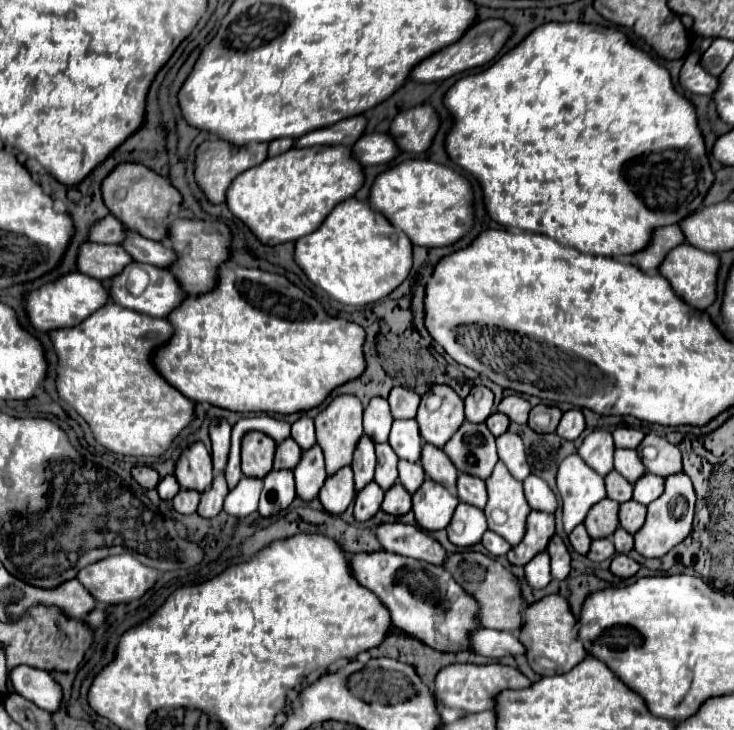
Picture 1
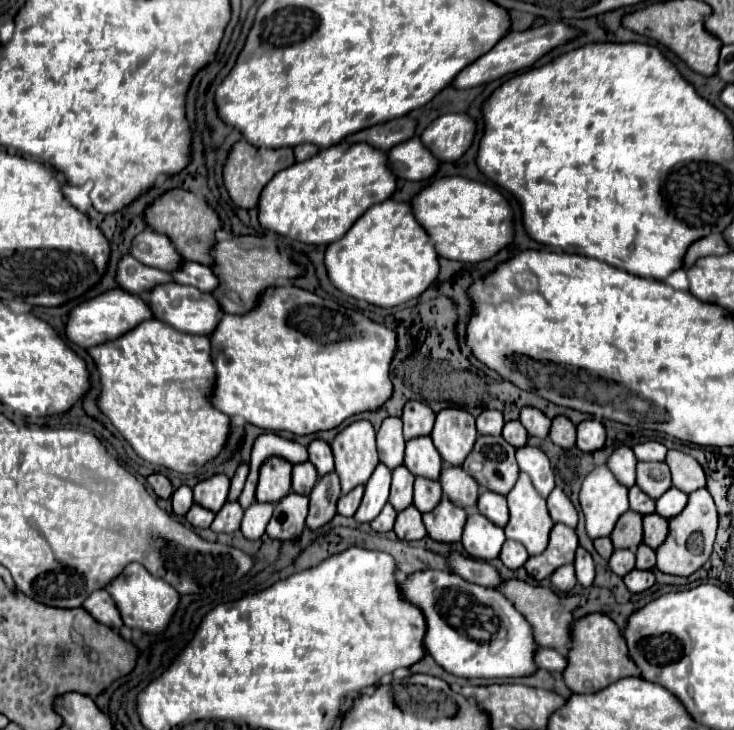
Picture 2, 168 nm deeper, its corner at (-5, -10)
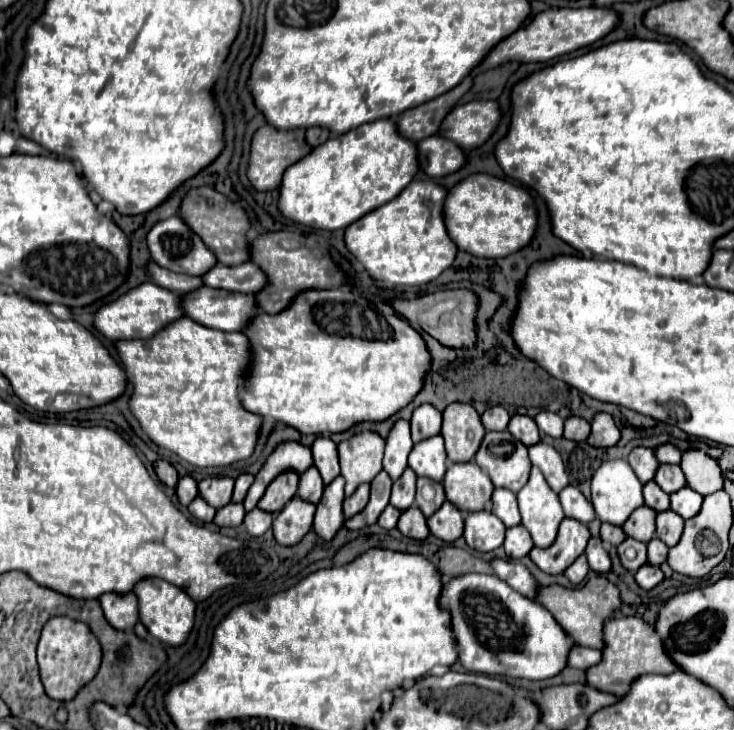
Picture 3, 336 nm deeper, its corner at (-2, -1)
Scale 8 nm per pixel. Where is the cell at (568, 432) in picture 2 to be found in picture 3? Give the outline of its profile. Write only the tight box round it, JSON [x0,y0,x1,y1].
[563,417,589,441]

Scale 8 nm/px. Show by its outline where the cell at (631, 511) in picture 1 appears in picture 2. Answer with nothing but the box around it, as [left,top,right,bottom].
[644,514,668,548]

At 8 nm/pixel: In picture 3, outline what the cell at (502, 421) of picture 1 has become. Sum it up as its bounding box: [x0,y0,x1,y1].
[509,415,539,445]

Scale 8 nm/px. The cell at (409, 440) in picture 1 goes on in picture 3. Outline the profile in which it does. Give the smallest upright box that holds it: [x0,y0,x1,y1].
[409,435,447,481]

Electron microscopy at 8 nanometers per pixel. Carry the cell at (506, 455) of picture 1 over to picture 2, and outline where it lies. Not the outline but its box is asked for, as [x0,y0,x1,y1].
[516,446,556,498]

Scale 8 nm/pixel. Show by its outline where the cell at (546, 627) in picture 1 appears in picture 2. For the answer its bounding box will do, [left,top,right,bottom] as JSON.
[564,614,640,694]

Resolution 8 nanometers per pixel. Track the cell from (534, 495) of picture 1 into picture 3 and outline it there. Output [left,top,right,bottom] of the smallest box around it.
[559,485,595,523]

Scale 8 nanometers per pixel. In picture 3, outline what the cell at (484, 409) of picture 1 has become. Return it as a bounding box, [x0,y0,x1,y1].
[481,407,509,431]

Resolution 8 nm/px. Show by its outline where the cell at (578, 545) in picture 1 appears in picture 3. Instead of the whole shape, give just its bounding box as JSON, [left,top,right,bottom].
[601,523,625,547]

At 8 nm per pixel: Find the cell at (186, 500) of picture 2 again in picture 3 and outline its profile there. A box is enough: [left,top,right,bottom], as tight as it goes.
[175,477,197,507]

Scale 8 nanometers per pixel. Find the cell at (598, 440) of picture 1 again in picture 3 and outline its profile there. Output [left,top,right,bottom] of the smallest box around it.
[627,447,659,483]

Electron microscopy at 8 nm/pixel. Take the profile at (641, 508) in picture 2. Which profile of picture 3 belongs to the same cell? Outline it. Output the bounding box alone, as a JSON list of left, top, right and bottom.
[643,481,669,511]

